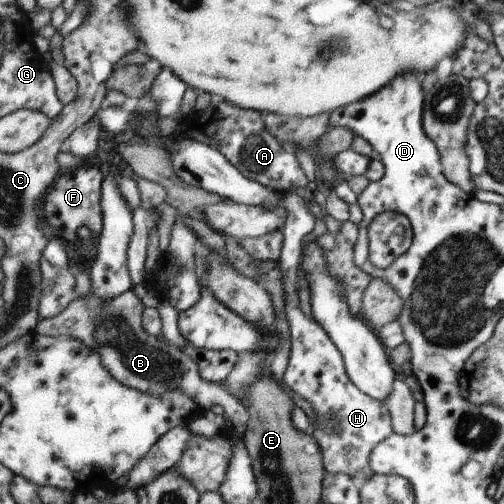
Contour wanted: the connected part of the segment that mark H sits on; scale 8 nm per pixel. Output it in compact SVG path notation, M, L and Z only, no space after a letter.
M295 192L284 196L282 201L282 205L289 210L289 219L282 227L285 232L285 248L278 265L284 286L283 309L290 325L292 343L284 383L316 409L318 427L315 427L313 434L324 449L326 472L347 474L359 487L372 475L372 469L368 465L372 448L393 433L392 421L388 408L383 403L373 400L353 384L346 371L343 353L329 338L325 328L314 317L305 316L299 306L297 271L302 269L299 266L303 251L301 242L313 232L317 224L307 204L309 201L306 197L298 196Z

